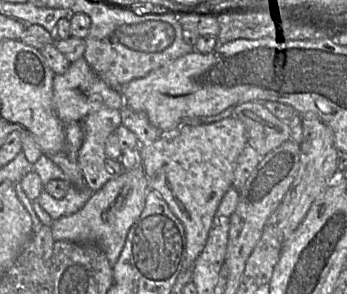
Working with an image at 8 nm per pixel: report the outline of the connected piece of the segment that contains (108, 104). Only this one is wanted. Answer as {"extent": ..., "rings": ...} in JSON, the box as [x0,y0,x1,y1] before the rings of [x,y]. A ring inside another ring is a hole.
{"extent":[53,58,125,125],"rings":[[[84,58],[72,63],[64,74],[55,74],[53,79],[53,107],[58,119],[68,125],[81,122],[87,115],[101,109],[118,109],[125,106],[123,96],[109,87],[89,66]]]}

